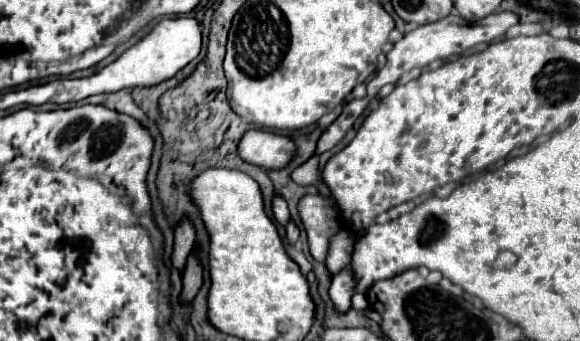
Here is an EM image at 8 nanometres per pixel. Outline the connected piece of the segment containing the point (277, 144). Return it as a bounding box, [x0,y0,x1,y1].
[238,129,296,169]

